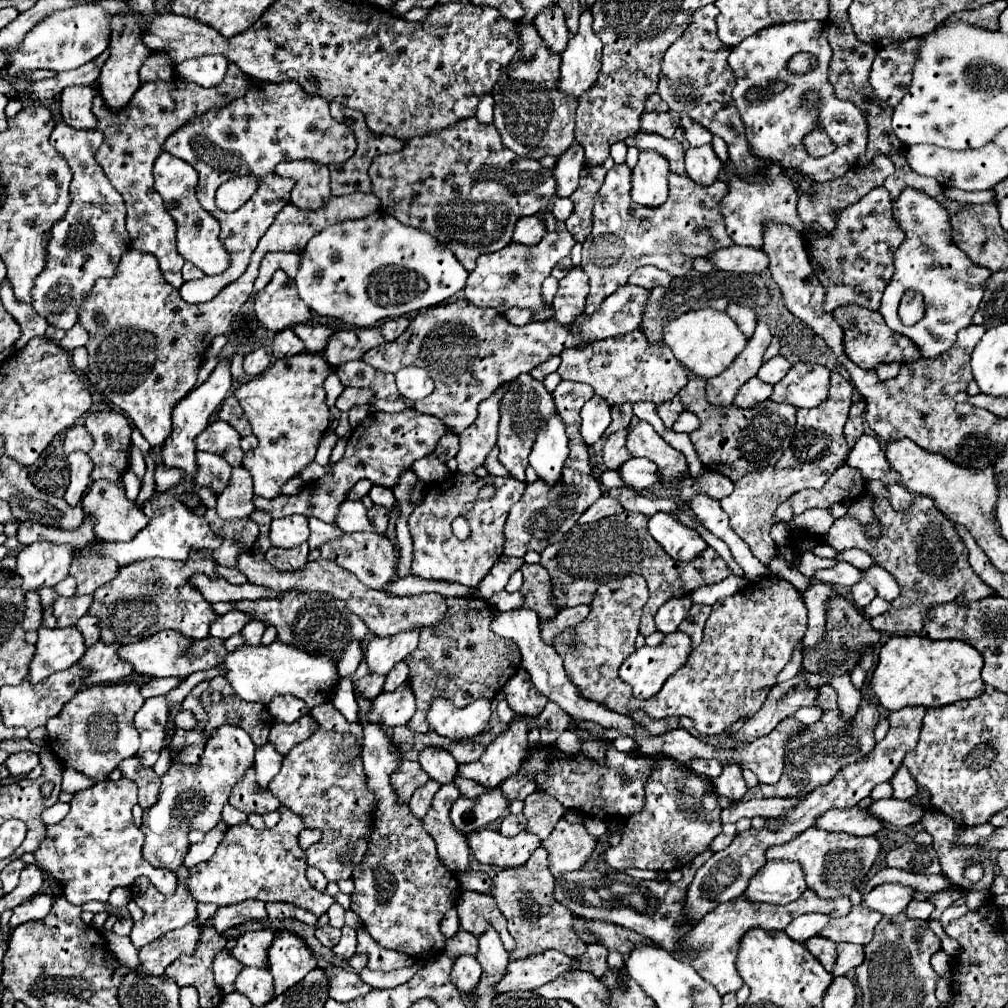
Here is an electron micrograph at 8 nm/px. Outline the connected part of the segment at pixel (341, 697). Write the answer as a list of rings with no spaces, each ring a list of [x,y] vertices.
[[[341,679],[339,685],[335,687],[335,693],[333,693],[333,707],[345,715],[345,719],[349,723],[355,723],[359,721],[359,715],[357,715],[357,701],[355,701],[355,693],[353,693],[353,683],[349,679]]]

